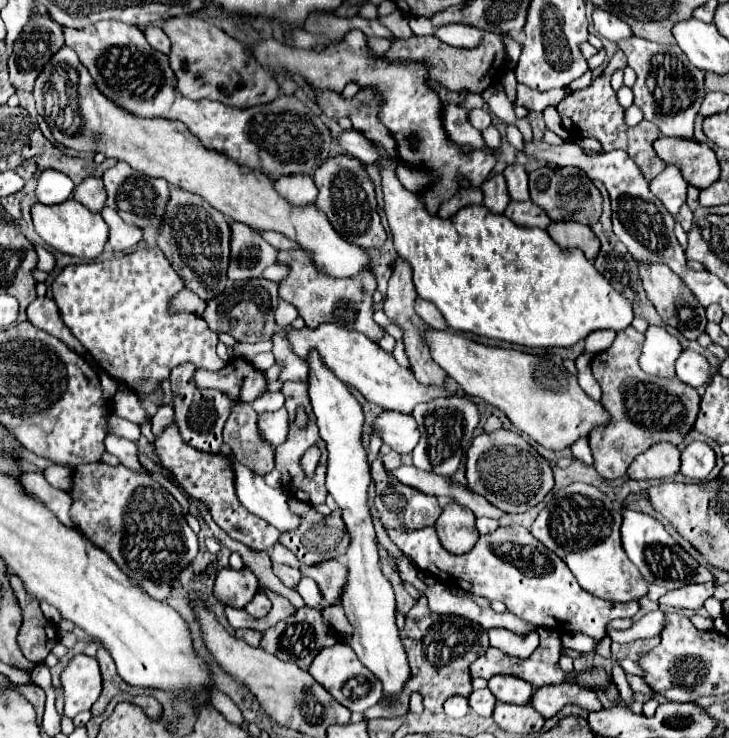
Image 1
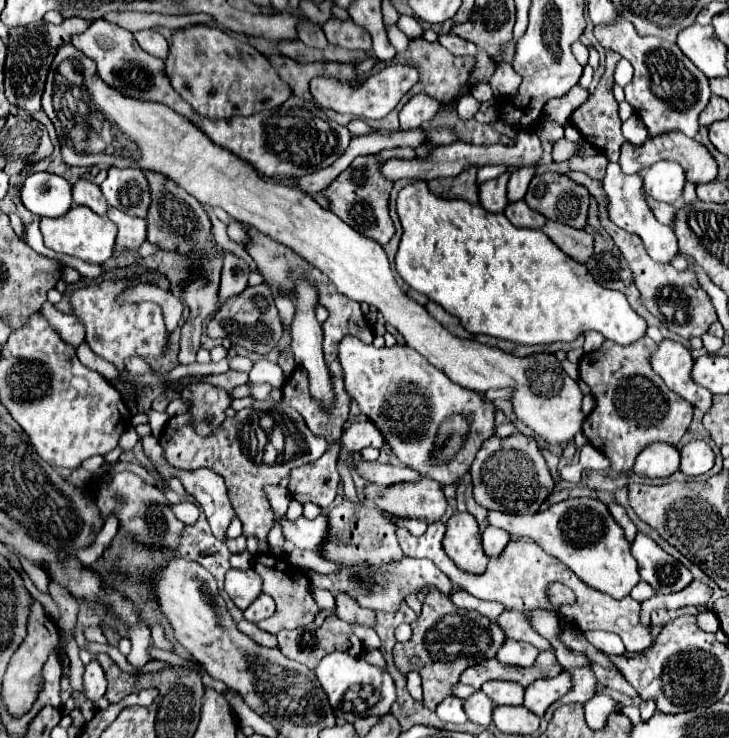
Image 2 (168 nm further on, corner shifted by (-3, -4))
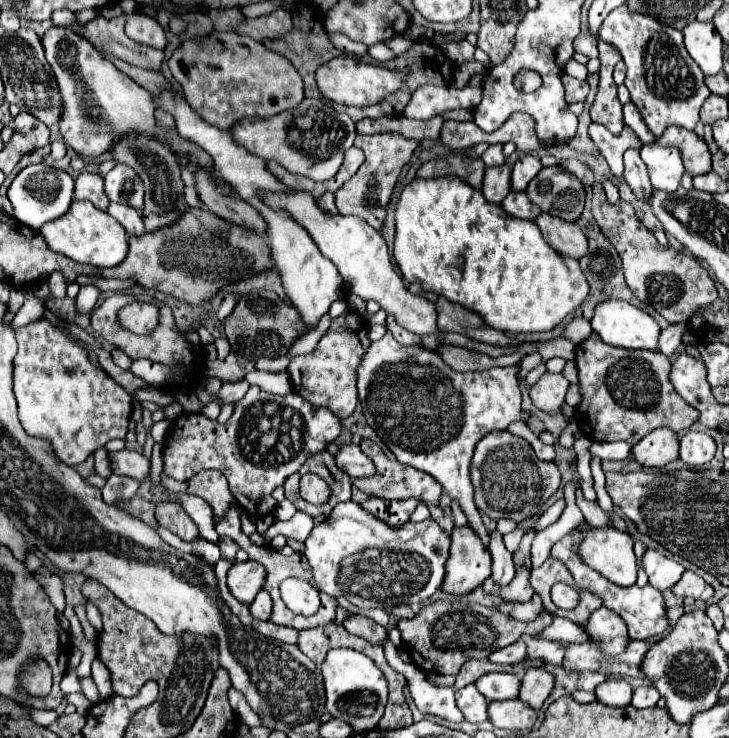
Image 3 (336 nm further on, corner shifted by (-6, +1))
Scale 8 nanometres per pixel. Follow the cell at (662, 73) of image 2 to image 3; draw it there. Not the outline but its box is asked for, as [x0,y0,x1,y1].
[599,4,711,138]

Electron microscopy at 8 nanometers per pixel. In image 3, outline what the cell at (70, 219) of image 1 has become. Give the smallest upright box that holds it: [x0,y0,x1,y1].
[41,200,129,268]

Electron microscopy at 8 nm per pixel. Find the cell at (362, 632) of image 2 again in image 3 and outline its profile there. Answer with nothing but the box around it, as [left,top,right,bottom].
[383,640,463,722]

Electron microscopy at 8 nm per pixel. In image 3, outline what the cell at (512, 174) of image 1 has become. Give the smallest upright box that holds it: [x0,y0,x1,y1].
[511,154,541,192]

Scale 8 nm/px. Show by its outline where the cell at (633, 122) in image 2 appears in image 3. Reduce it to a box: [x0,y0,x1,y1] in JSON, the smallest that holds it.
[589,124,641,180]

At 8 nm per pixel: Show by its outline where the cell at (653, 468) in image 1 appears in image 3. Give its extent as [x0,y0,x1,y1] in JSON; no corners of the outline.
[633,428,679,466]

